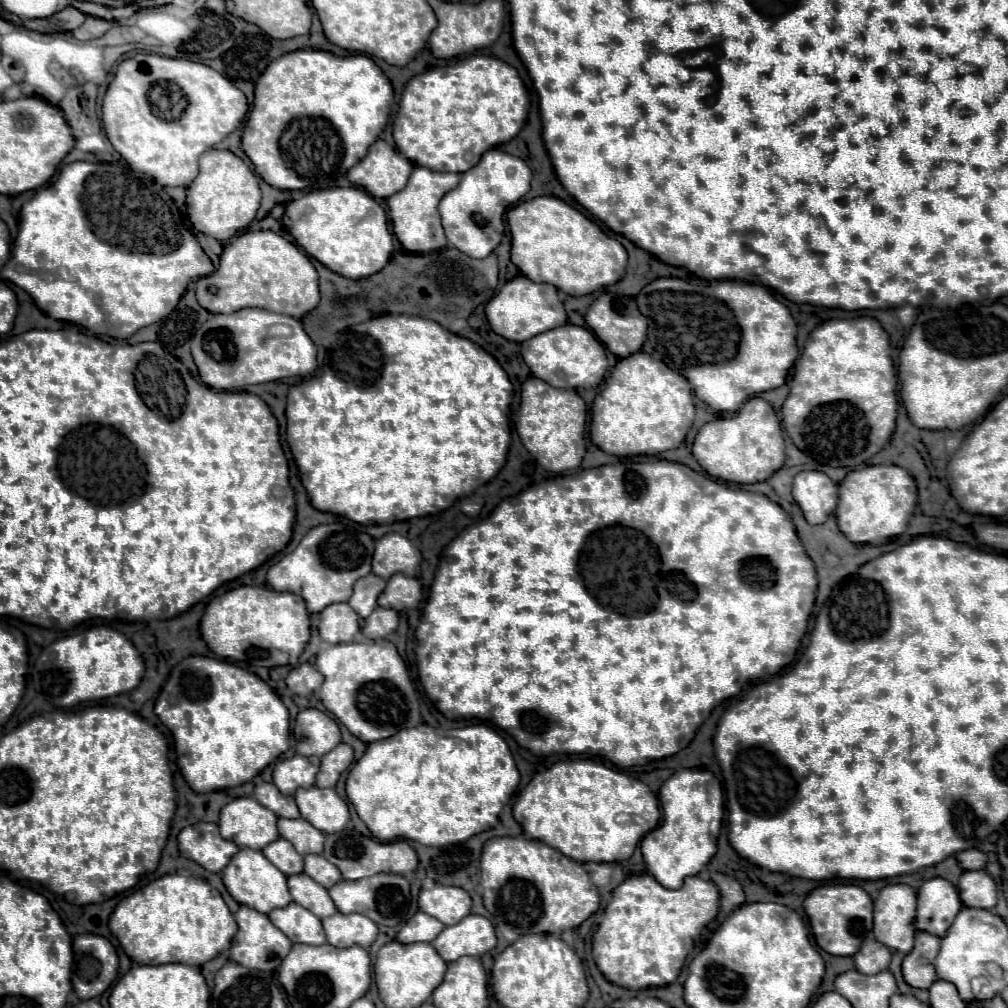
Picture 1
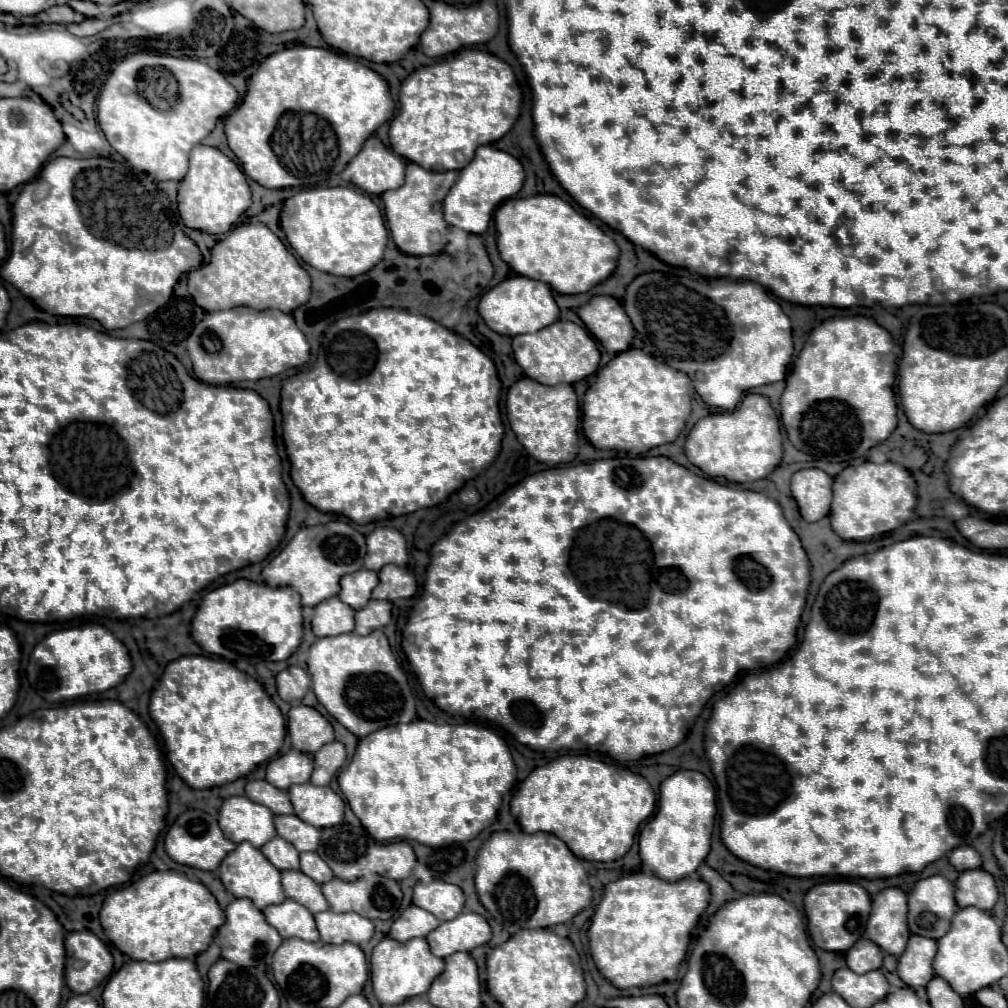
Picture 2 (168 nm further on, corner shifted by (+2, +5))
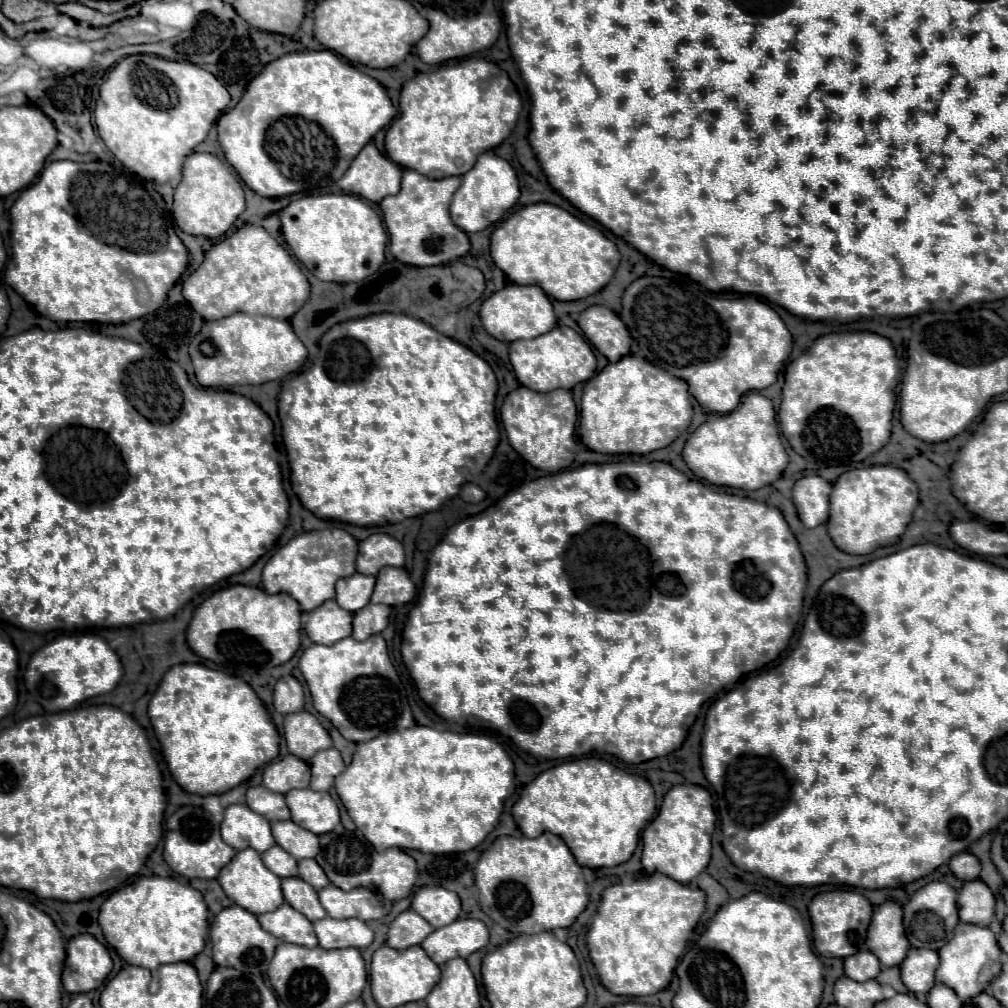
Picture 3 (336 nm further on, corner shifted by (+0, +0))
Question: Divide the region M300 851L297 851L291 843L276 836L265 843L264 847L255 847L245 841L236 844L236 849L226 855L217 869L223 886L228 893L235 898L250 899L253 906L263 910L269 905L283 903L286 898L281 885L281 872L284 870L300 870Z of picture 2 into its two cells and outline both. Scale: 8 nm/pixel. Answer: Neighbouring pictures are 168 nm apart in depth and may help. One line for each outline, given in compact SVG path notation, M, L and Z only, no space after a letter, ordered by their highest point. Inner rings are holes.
M279 836L265 843L264 847L260 847L260 851L280 872L300 870L300 851L297 851L291 843L285 842L285 839Z
M247 841L236 844L236 849L221 861L217 872L228 893L235 898L250 899L257 909L263 910L269 905L283 903L286 898L281 885L281 872L267 860L260 848Z

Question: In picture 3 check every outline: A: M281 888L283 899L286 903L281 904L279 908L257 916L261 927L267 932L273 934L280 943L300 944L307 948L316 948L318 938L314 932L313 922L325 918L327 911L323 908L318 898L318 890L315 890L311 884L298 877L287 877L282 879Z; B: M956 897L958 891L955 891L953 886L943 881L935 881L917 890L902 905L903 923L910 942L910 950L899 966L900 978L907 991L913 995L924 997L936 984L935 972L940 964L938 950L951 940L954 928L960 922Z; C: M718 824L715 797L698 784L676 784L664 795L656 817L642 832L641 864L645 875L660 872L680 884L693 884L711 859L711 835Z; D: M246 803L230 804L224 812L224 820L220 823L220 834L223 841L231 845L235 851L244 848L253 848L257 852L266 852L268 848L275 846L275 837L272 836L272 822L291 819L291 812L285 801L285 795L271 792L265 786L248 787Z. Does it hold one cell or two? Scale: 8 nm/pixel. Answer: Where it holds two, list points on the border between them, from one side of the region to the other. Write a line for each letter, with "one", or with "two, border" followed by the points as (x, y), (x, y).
A: two, border (285, 903), (300, 911), (312, 923)
B: two, border (910, 947), (930, 947), (937, 951)
C: one
D: two, border (245, 805), (263, 815), (271, 823)

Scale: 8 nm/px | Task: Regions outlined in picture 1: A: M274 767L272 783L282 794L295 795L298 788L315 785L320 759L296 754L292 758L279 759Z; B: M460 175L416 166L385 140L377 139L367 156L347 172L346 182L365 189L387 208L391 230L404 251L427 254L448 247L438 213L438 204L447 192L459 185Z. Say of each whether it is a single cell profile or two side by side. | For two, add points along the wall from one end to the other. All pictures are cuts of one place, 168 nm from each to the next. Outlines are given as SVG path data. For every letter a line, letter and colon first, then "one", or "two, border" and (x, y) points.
A: one
B: two, border (414, 165), (406, 184), (399, 191), (383, 200)

